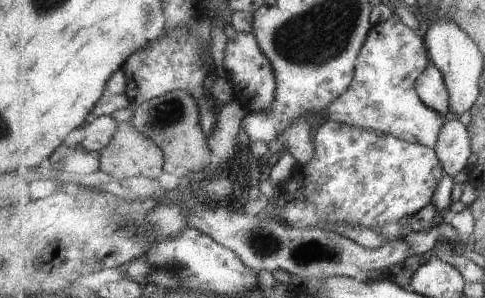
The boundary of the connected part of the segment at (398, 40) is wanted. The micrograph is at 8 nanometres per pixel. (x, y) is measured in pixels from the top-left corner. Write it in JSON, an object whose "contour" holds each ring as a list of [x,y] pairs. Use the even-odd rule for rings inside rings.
{"contour":[[[392,16],[373,25],[357,58],[356,75],[349,90],[329,104],[329,120],[436,147],[449,117],[425,104],[416,89],[417,80],[424,75],[430,62],[425,37],[419,35],[411,22]]]}

